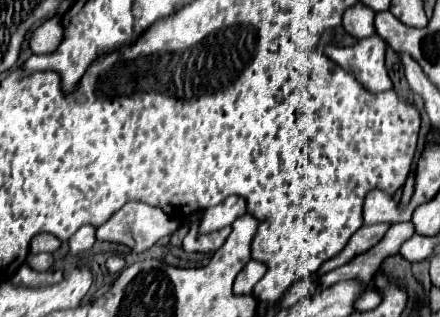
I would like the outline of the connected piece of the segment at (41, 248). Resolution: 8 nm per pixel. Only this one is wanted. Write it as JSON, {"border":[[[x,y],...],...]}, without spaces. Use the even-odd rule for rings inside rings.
{"border":[[[37,234],[31,242],[31,254],[39,254],[39,252],[55,252],[59,248],[59,240],[53,238],[51,234]]]}

